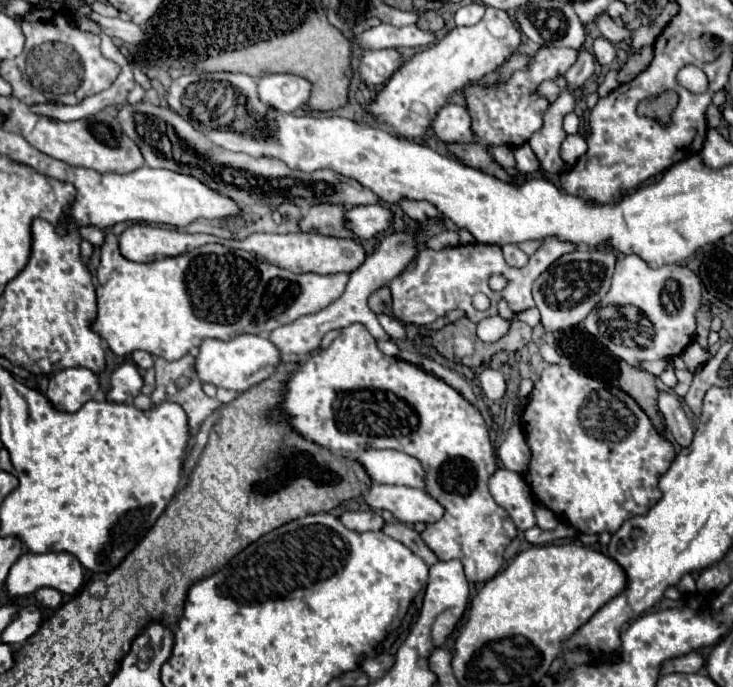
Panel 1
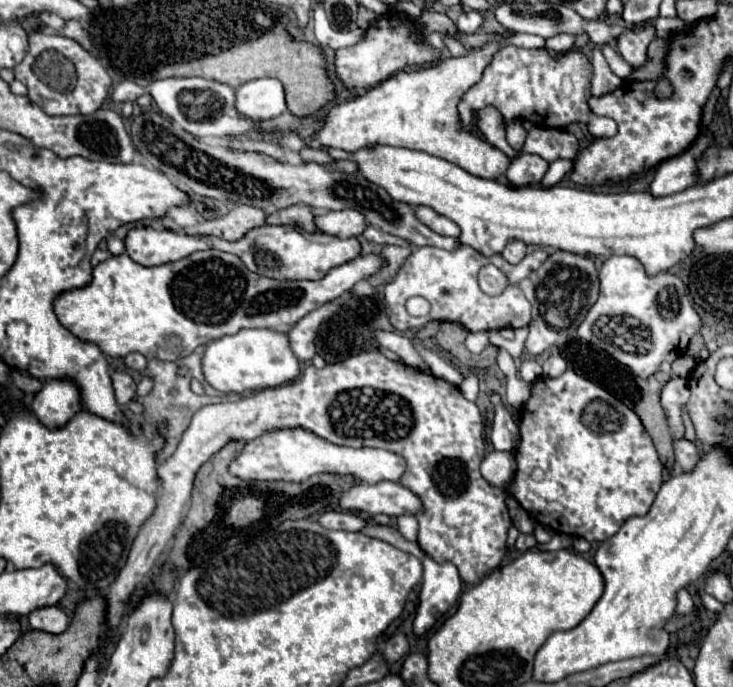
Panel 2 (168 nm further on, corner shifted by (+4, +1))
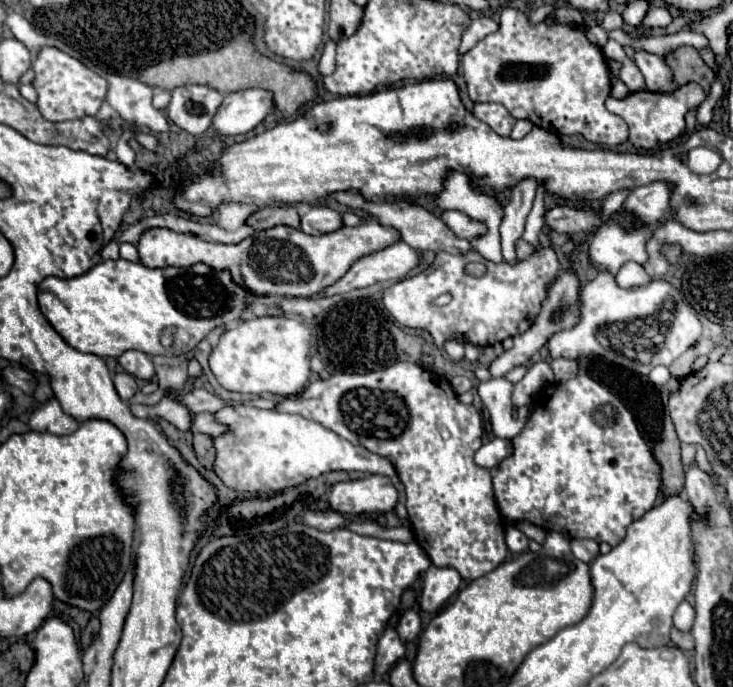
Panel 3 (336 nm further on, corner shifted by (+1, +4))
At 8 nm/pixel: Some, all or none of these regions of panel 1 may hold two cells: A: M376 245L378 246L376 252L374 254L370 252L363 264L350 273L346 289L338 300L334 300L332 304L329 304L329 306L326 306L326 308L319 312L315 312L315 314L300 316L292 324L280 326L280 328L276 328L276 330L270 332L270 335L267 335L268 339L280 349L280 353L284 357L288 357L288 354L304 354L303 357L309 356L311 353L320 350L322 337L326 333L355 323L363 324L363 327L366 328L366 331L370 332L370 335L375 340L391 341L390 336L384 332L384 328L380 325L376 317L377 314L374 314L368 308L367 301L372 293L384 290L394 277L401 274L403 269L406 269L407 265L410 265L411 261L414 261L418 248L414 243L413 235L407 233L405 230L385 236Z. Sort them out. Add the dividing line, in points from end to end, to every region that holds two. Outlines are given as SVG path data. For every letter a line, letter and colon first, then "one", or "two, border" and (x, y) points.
A: one

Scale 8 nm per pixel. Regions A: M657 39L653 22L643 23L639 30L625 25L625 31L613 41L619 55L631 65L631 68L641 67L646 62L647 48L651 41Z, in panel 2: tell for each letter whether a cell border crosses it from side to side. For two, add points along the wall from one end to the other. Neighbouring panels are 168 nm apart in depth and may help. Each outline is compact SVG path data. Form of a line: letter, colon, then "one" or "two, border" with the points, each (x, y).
A: one

